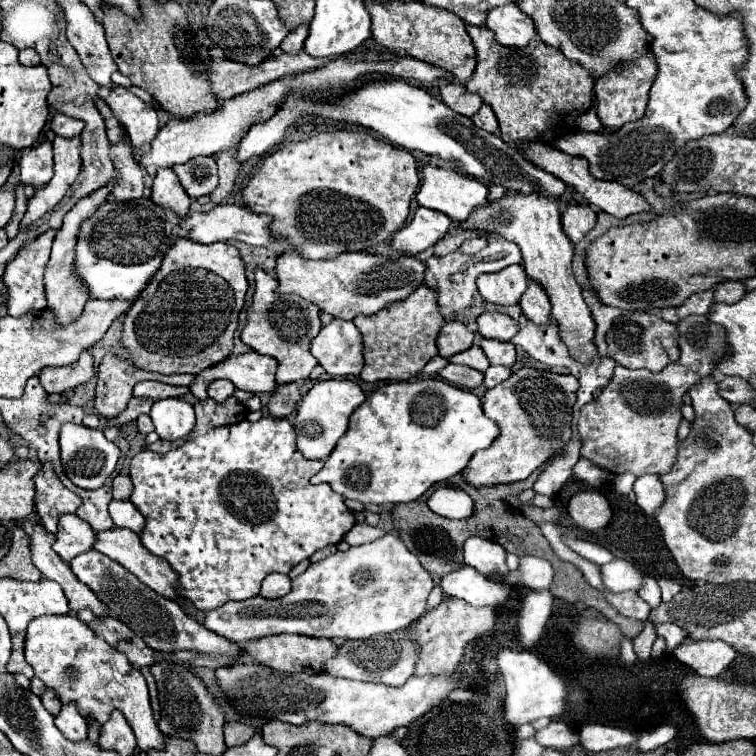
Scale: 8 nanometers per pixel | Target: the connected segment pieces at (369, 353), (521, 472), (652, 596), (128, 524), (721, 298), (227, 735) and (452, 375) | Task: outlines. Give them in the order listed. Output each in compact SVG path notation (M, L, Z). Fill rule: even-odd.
M420 286L416 292L410 294L410 298L396 302L388 308L384 308L378 314L372 316L356 316L354 324L364 336L364 368L360 372L360 378L364 382L382 382L382 380L410 380L422 372L422 368L438 356L438 332L446 320L442 318L438 304L436 304L436 292L428 286Z
M520 368L508 380L484 394L484 412L500 426L500 436L482 452L476 452L462 472L474 486L509 484L528 478L536 466L542 466L550 454L562 448L572 432L572 406L576 402L578 380L574 376L552 374L536 368Z
M646 576L646 578L644 578L644 584L642 584L642 588L638 590L638 594L640 594L640 598L646 600L652 608L656 608L656 606L662 602L658 582L656 582L656 578L652 578L652 576Z
M112 500L108 510L110 510L114 524L120 528L142 528L144 526L144 516L128 500L124 500L124 502Z
M728 280L728 282L722 282L722 284L716 286L716 290L714 290L714 302L718 302L718 304L734 304L744 294L746 294L746 290L744 290L742 282Z
M232 722L232 724L226 724L224 726L224 742L228 748L234 748L234 746L242 746L244 742L248 742L252 738L256 730L246 726L246 724L240 724L240 722Z
M448 364L438 374L446 382L456 384L456 386L462 386L462 388L468 388L468 390L476 388L484 380L484 374L482 372L478 372L474 368L468 368L468 366L458 366L458 364Z

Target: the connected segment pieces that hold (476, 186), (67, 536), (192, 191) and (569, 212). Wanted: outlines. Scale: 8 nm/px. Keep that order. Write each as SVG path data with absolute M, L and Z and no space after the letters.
M426 164L422 168L422 174L424 174L424 180L422 180L420 190L416 194L418 204L446 214L454 222L454 226L460 226L462 222L466 222L470 218L470 214L480 204L486 204L488 186L482 180L464 176L464 174L460 174L460 172L452 170L452 168L436 168L436 166L430 166L430 164Z
M66 514L58 522L58 532L56 532L56 542L54 542L54 552L64 560L70 562L74 556L80 556L82 552L92 550L94 544L94 530L90 524L86 524L82 518L76 514Z
M196 156L196 158L188 160L186 164L174 166L172 170L178 174L186 194L192 200L196 200L204 194L210 194L218 184L216 162L210 156Z
M568 204L562 214L562 228L572 244L578 244L596 224L596 212L588 204Z

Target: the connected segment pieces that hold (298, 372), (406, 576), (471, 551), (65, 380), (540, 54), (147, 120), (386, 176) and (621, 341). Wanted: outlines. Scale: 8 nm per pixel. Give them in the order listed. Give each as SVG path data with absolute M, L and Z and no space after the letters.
M256 270L256 292L252 306L248 310L248 324L242 330L242 342L248 344L258 354L266 354L278 360L276 384L290 384L298 380L306 380L314 366L316 358L310 354L310 340L318 336L320 324L320 308L304 298L292 294L278 294L278 282L266 274L264 270Z
M386 534L384 538L364 544L352 546L346 552L336 552L320 562L308 566L304 574L292 580L292 590L276 600L268 600L262 596L254 596L242 602L228 602L216 610L206 612L204 626L218 636L224 636L232 642L246 642L262 636L272 634L302 634L302 636L316 636L316 638L346 638L346 640L362 640L376 634L388 634L410 626L426 612L426 598L434 588L434 580L430 572L418 562L418 558L408 552L404 542L394 536Z
M472 536L472 540L466 540L464 562L484 576L504 576L508 572L504 546L480 536Z
M90 350L82 352L82 356L70 364L70 366L60 366L60 368L44 368L40 372L40 384L48 394L62 394L70 388L76 388L94 376L94 358Z
M468 26L468 34L476 48L476 70L466 88L468 92L478 94L482 102L486 102L494 110L500 124L502 140L520 148L524 142L534 140L554 144L556 138L568 132L576 132L578 116L592 110L594 106L594 78L590 76L590 72L586 72L586 68L576 64L576 60L566 60L566 56L562 56L558 48L550 48L542 40L532 40L526 48L506 48L500 46L494 38L494 32L484 26Z
M122 86L110 90L106 102L112 108L114 116L118 116L120 124L124 126L132 146L136 150L148 150L150 142L160 130L156 110L146 106L140 98L136 98Z
M332 130L318 132L302 142L288 142L268 154L262 168L242 190L242 202L254 214L268 214L272 218L272 236L276 240L284 240L308 260L322 260L340 256L342 252L366 252L392 238L410 214L410 200L418 184L418 166L408 150L394 148L386 140L374 138L368 132Z
M634 312L614 320L612 328L606 332L606 344L608 344L608 356L626 368L646 368L650 372L660 372L662 368L680 358L676 326L652 314Z

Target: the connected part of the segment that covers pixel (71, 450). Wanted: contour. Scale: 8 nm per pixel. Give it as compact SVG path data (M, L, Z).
M68 422L60 430L60 454L62 454L62 468L64 468L66 476L76 486L94 490L94 488L104 486L104 482L114 472L114 468L118 464L120 450L116 448L116 444L112 444L110 440L104 438L102 430L90 430L86 426L82 426L82 424Z

